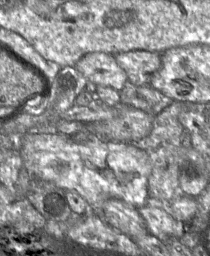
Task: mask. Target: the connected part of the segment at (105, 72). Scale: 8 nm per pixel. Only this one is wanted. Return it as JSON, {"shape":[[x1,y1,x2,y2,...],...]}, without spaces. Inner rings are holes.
{"shape":[[87,53,75,64,75,68,95,85,120,91,128,82,126,72,118,65,113,54]]}

